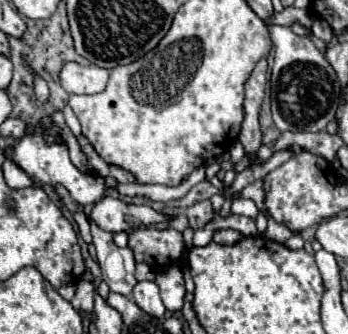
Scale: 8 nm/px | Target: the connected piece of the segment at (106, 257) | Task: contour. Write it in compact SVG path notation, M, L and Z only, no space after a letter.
M90 221L90 229L92 229L92 237L94 237L94 247L96 247L96 255L98 255L98 263L102 267L102 277L108 283L110 291L120 293L120 295L130 295L134 285L138 283L134 277L134 253L130 247L120 249L114 243L114 235L108 231L98 229L92 221Z

